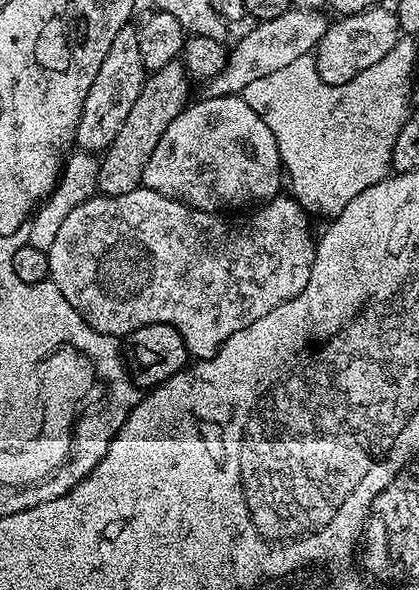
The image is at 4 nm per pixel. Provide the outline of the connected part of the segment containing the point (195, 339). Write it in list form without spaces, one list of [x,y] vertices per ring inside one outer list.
[[[144,186],[118,196],[94,194],[87,202],[75,206],[75,210],[71,210],[71,214],[67,214],[63,226],[59,226],[59,234],[55,234],[55,242],[51,242],[51,246],[47,250],[49,253],[49,279],[55,286],[59,286],[59,294],[63,294],[63,298],[67,298],[67,302],[71,302],[74,312],[79,313],[95,330],[108,336],[124,338],[143,326],[152,324],[175,326],[175,330],[179,330],[179,334],[187,346],[190,357],[194,361],[206,360],[221,349],[223,342],[227,342],[227,338],[231,338],[231,334],[243,330],[243,326],[251,326],[251,322],[271,314],[271,310],[275,310],[275,306],[298,296],[303,290],[303,286],[307,286],[307,282],[311,278],[317,245],[315,232],[313,236],[312,230],[309,229],[308,218],[310,219],[310,217],[307,215],[306,209],[301,207],[300,202],[292,195],[278,194],[273,199],[254,207],[250,212],[253,213],[243,217],[242,220],[224,220],[226,218],[224,215],[192,208],[179,200],[172,200],[163,194],[155,194],[155,190]]]

